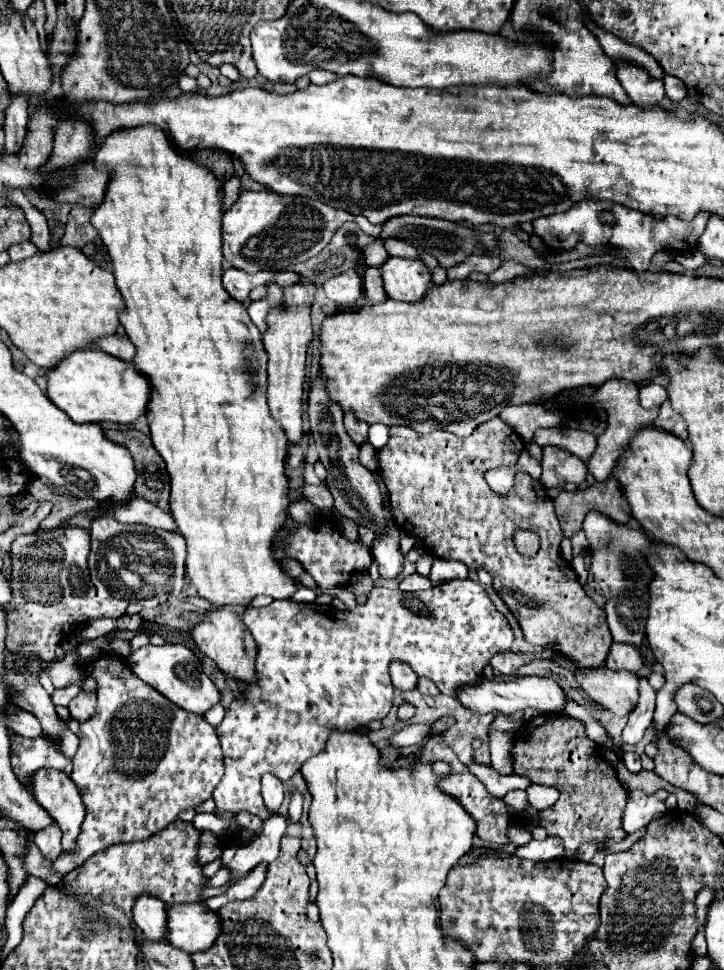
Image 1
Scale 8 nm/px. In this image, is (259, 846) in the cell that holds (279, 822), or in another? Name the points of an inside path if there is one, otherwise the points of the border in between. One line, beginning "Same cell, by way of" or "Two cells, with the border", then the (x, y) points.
Same cell, by way of (271, 850)

